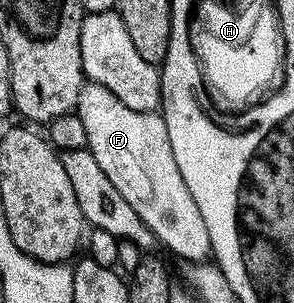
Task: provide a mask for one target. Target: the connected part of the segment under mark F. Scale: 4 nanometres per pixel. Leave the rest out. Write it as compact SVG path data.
M83 82L82 92L78 95L76 114L84 123L87 133L86 147L100 161L100 169L108 173L108 181L120 189L124 201L140 213L140 221L152 229L155 240L162 243L174 255L185 261L206 261L211 258L208 225L204 225L204 217L200 217L200 209L196 209L196 201L192 201L192 193L188 193L188 185L184 185L184 177L180 177L180 169L176 165L176 157L172 157L172 141L168 141L168 125L164 125L161 114L153 111L137 111L128 109L124 101L99 83Z

